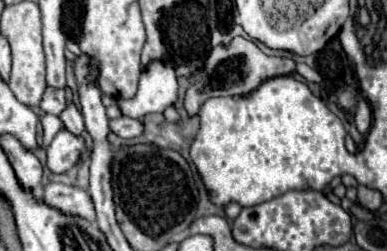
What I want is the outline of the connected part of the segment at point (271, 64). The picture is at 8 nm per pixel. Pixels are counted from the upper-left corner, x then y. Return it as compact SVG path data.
M237 37L229 47L215 47L211 55L207 57L205 65L197 71L193 71L191 87L185 95L185 109L189 115L199 113L203 99L215 97L215 95L249 95L255 91L263 81L279 75L291 75L295 73L295 61L283 59L283 57L269 57L265 55L253 41Z

